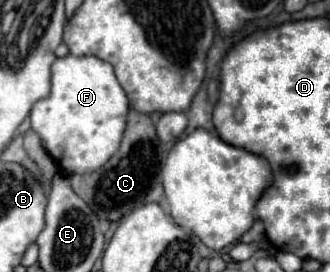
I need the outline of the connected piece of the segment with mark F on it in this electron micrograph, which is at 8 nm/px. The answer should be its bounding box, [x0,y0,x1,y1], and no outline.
[30,54,128,174]

